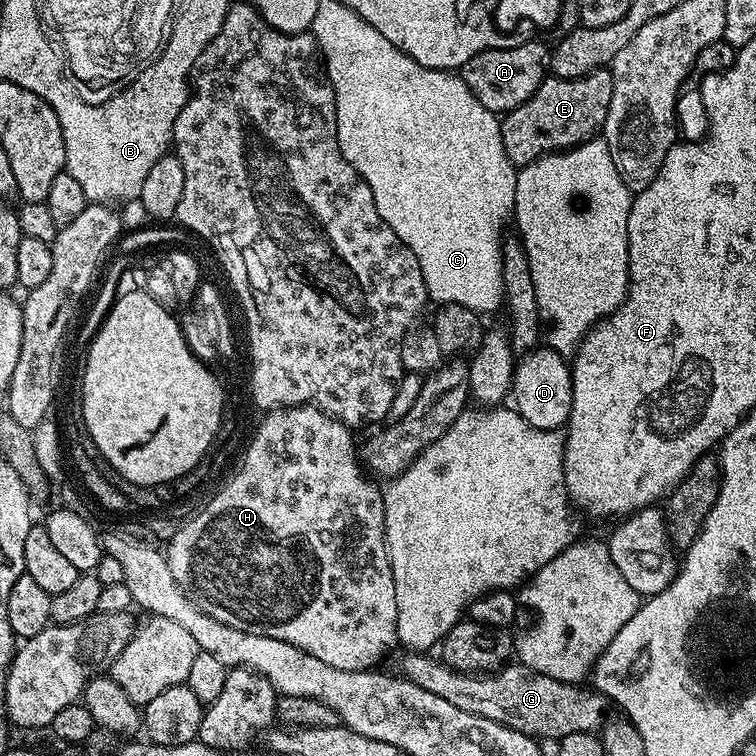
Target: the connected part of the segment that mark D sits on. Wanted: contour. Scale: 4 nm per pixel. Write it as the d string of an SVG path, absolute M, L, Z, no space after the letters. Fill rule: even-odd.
M537 346L519 357L510 393L514 407L530 426L538 430L560 430L572 413L572 370L569 361L547 346Z

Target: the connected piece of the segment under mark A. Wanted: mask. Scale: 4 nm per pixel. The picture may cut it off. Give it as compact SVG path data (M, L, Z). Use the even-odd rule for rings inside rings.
M528 40L517 42L513 48L491 48L482 50L470 58L462 69L462 75L466 86L486 106L486 110L497 114L503 114L522 106L538 90L538 86L544 81L550 72L550 48L540 40Z

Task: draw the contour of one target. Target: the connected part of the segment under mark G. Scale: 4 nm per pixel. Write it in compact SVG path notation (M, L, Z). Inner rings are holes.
M409 651L404 655L408 656L401 658L399 671L405 680L422 686L422 690L430 690L430 694L438 694L438 698L446 698L446 702L458 706L458 710L466 710L466 714L490 718L533 738L556 742L566 734L599 733L609 715L610 701L601 692L588 686L556 681L519 662L509 662L497 671L477 674L454 670L443 659L436 657L435 660L432 654Z

